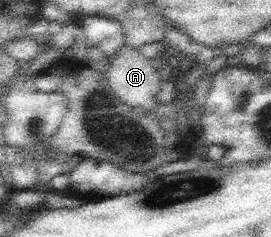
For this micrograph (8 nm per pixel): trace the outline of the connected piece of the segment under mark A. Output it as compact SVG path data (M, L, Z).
M123 45L109 58L108 69L105 73L111 90L125 104L132 107L143 107L148 111L156 112L160 105L158 94L163 84L163 80L159 75L159 61L145 57L138 48Z

